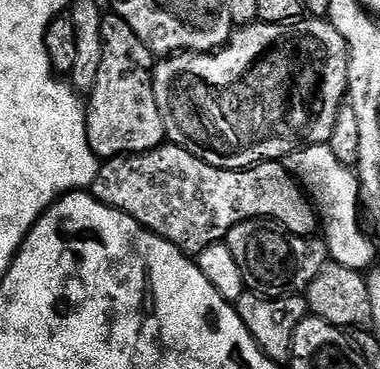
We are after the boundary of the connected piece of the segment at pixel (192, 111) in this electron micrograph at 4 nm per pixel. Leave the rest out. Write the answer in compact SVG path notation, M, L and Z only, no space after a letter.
M303 17L296 23L264 23L255 21L239 26L231 34L230 42L225 47L209 53L183 51L159 58L154 64L154 92L156 109L160 109L160 118L164 121L167 140L180 149L188 149L200 161L220 169L242 171L245 167L254 167L257 163L282 161L287 155L307 145L326 145L332 137L336 125L336 113L344 105L346 86L348 85L348 49L344 37L336 33L333 25L322 17Z

